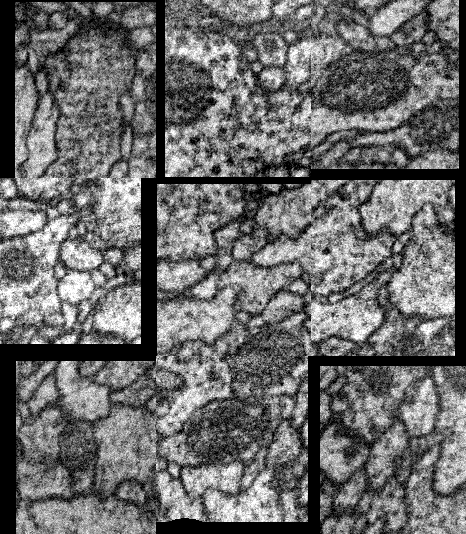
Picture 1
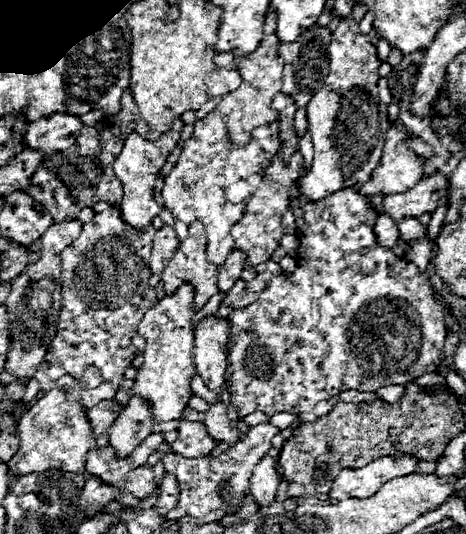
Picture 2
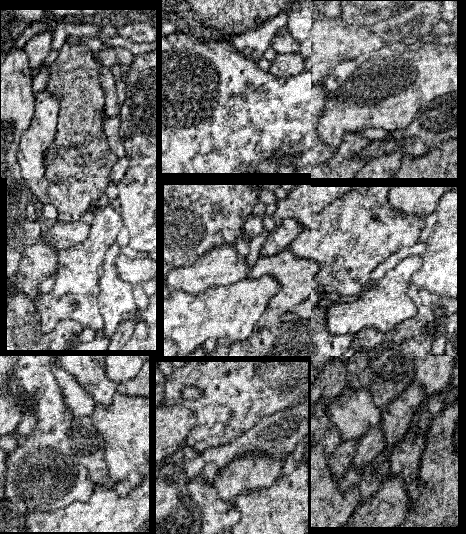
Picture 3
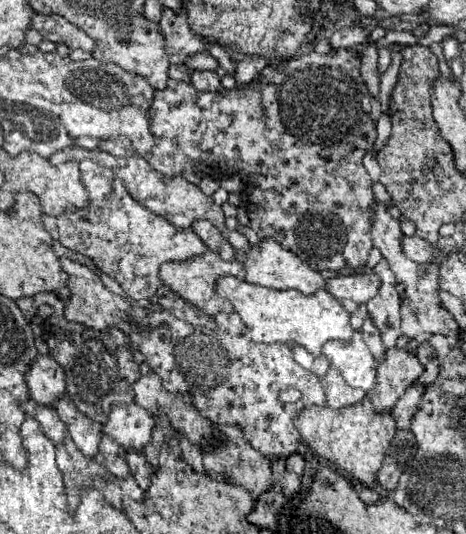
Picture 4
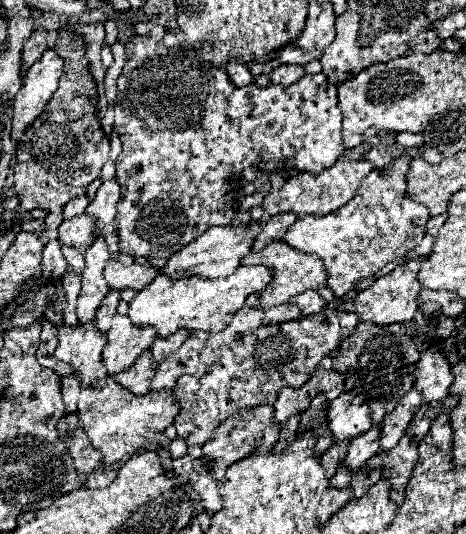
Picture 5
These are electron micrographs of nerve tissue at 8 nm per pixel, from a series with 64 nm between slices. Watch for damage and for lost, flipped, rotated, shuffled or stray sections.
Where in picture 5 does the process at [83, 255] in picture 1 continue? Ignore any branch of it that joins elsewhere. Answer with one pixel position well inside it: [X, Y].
[118, 277]

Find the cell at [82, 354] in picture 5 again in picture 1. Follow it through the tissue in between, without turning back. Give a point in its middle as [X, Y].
[80, 399]

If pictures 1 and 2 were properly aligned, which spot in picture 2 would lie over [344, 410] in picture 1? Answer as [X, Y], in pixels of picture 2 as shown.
[57, 213]

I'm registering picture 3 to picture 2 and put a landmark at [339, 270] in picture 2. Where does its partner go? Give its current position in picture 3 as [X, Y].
[251, 121]

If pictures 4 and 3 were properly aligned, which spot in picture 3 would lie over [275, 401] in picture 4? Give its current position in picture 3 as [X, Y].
[216, 396]

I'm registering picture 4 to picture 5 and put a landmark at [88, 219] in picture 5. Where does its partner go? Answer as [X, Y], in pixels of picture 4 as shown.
[393, 234]

